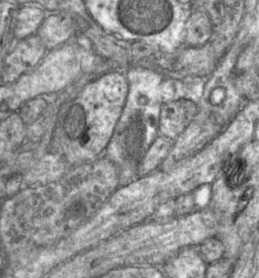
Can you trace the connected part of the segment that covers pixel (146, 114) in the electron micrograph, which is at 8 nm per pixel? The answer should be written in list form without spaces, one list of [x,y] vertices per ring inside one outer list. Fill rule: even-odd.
[[[133,65],[122,70],[125,70],[129,90],[121,116],[103,153],[116,165],[120,186],[127,185],[138,177],[138,165],[159,135],[160,112],[164,104],[160,94],[160,85],[166,77],[156,69],[140,65]]]

